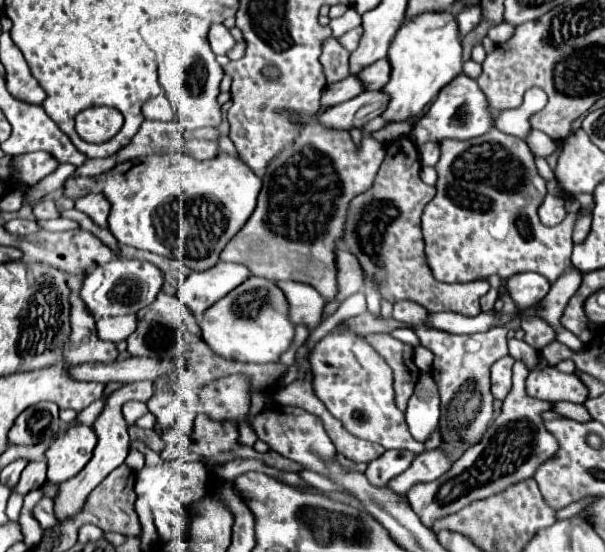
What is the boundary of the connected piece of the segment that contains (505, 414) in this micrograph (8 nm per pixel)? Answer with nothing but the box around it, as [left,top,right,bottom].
[407,363,557,529]

